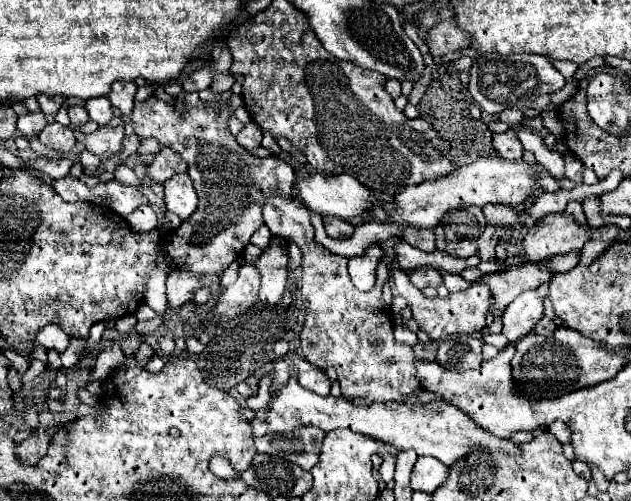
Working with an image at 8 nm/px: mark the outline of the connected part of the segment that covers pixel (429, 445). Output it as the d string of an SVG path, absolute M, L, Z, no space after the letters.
M290 379L286 385L272 391L272 407L266 419L254 417L251 421L254 437L264 433L288 433L304 425L314 425L328 431L334 429L350 429L356 433L364 433L396 449L414 449L418 455L430 455L442 461L444 465L452 465L456 459L464 457L466 453L486 447L486 449L504 449L508 453L516 451L516 445L508 439L494 437L492 433L480 429L466 413L450 403L430 403L426 407L410 407L404 403L372 403L372 405L354 405L346 397L322 397L308 389L304 389L298 381Z

